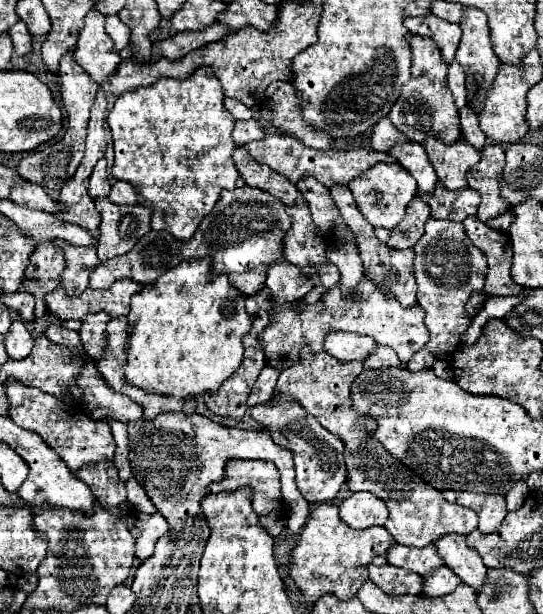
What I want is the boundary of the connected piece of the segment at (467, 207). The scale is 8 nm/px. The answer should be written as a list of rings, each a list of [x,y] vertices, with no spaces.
[[[437,183],[437,189],[433,195],[417,193],[421,195],[429,207],[431,217],[435,219],[449,219],[449,221],[463,221],[469,215],[477,215],[479,207],[479,193],[475,189],[461,189],[461,191],[449,191],[441,183]]]

